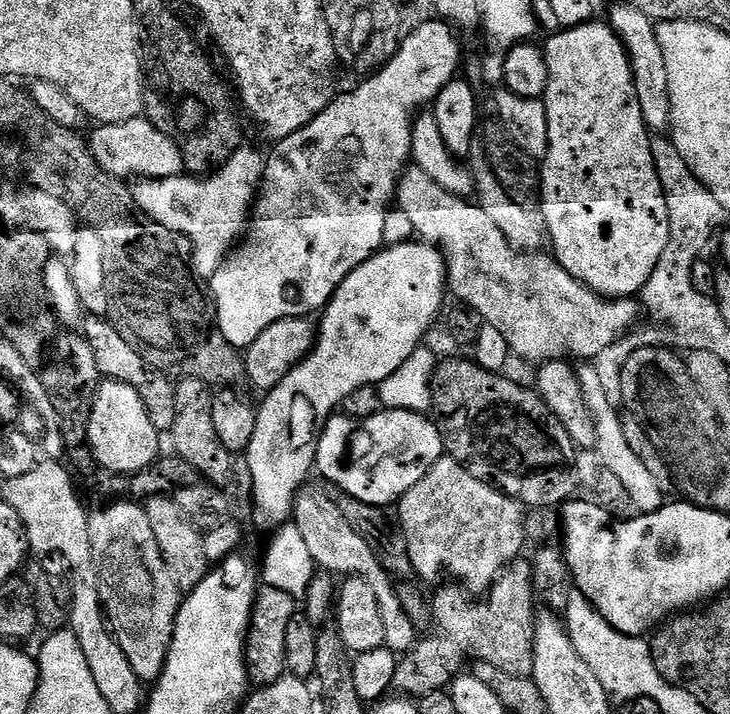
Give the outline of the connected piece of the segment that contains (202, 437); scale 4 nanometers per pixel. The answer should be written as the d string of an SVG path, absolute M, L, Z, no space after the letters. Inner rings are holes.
M201 380L179 381L180 385L174 388L174 426L170 433L170 439L174 447L175 455L184 459L186 463L196 470L207 483L213 486L224 486L233 479L232 462L233 453L224 449L218 442L218 436L214 434L214 420L212 418L212 397L209 385Z

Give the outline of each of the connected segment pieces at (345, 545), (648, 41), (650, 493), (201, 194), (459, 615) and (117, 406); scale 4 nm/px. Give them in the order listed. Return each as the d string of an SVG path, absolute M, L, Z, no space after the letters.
M323 487L301 488L292 501L291 519L302 534L317 569L328 574L355 574L370 586L370 590L374 590L374 598L378 598L378 612L382 614L384 647L397 654L409 652L418 639L417 621L406 614L397 585L392 585L393 579L380 564L376 551L368 545L366 538L362 538L362 534L358 534L358 530L354 530L354 526L350 526L350 522L346 522L342 510L338 510L336 503L328 497L327 491Z
M620 2L609 10L606 23L616 31L616 36L628 51L634 78L634 94L638 94L638 106L642 106L642 122L649 133L667 133L672 126L670 76L666 74L666 58L662 55L662 46L658 46L657 21L642 14L642 10L634 10L634 6L627 2Z
M584 362L579 365L578 375L584 401L590 410L596 431L594 452L595 455L600 455L600 460L604 463L601 464L603 471L614 474L614 478L618 478L618 482L622 482L622 486L626 486L626 494L630 494L630 502L634 502L637 513L656 512L663 508L666 503L666 494L662 490L662 486L658 486L654 474L650 474L650 470L646 470L645 464L635 456L634 450L630 450L630 446L626 442L626 434L622 430L621 413L618 411L617 405L606 399L602 381L598 378L598 370L595 369L592 362Z
M242 146L226 163L203 178L196 174L181 174L161 180L141 179L137 183L140 185L132 188L132 197L152 221L173 234L181 232L188 236L192 243L190 267L197 280L209 282L245 231L250 209L264 179L265 163L263 151L255 152Z
M517 558L507 564L500 577L492 583L486 595L477 604L471 604L470 593L459 583L440 588L430 596L430 614L445 632L456 632L460 640L468 640L479 663L498 666L511 676L531 677L534 670L534 593L532 590L532 565L527 559Z
M104 380L97 387L96 395L92 397L87 447L92 448L92 456L101 464L99 467L103 471L107 473L135 473L143 470L161 455L160 440L162 440L161 433L156 431L142 398L138 398L138 390L117 380Z

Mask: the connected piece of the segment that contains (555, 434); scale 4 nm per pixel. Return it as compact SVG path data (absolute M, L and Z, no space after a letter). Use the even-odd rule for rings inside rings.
M454 358L444 359L432 376L431 415L436 415L434 428L440 432L439 443L443 451L453 456L474 478L491 484L521 505L532 510L552 510L573 499L580 476L576 473L576 443L570 438L566 426L550 411L539 394L527 392L522 385L504 377L503 373L488 371L476 361Z

